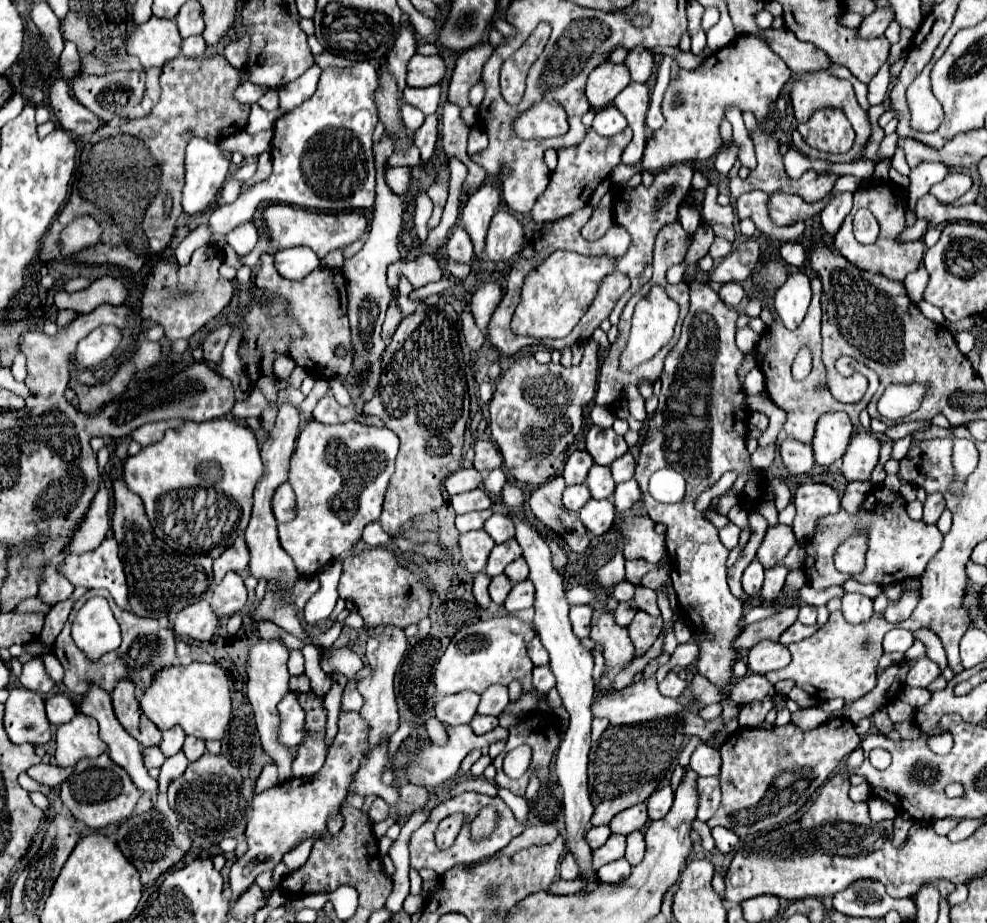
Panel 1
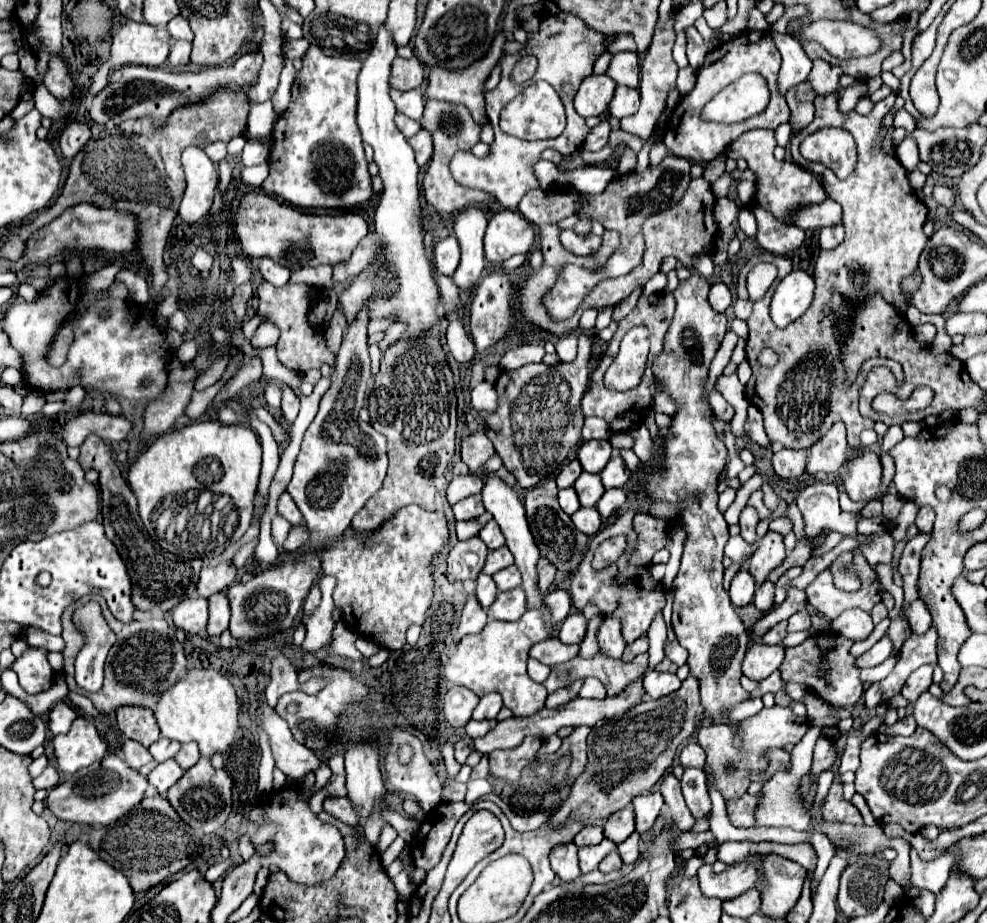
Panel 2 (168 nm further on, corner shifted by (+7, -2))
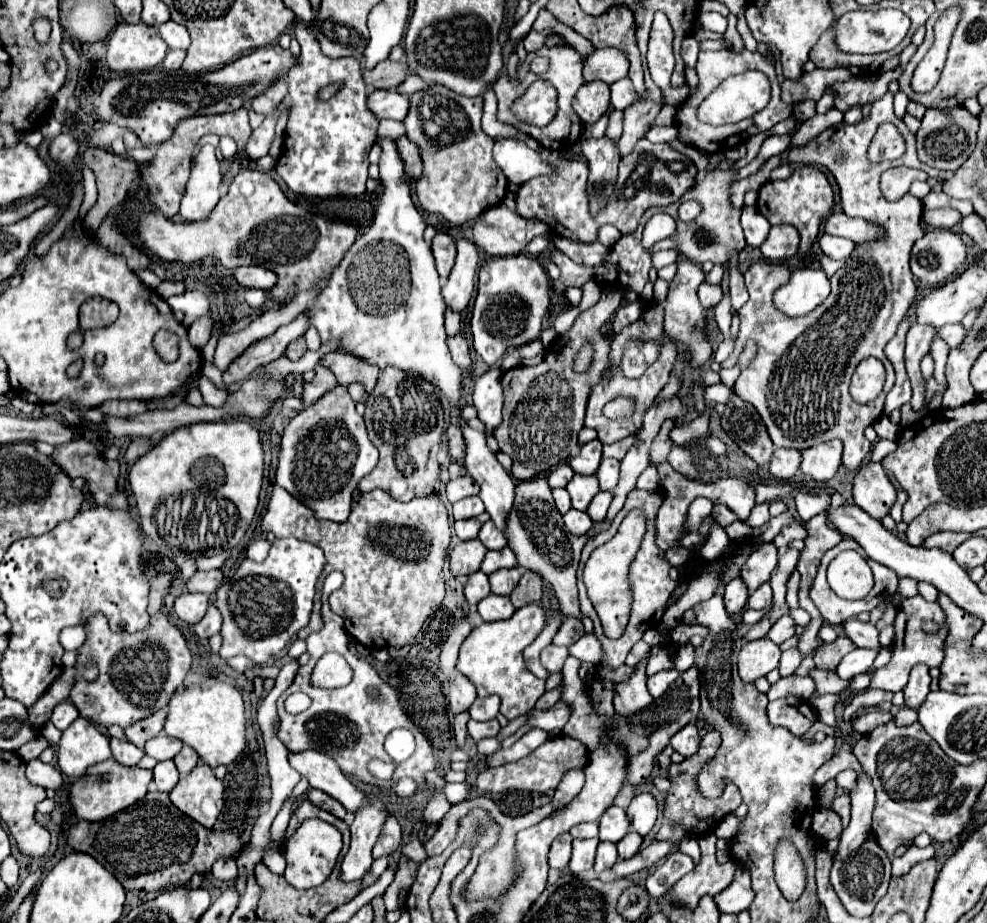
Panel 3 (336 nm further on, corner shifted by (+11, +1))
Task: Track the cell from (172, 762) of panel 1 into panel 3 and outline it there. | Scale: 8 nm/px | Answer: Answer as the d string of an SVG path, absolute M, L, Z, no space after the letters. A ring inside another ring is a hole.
M162 761L154 767L154 781L160 791L170 791L178 783L178 769L174 761Z

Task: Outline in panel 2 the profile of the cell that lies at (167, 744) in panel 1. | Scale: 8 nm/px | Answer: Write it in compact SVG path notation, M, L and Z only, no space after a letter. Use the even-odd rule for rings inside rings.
M160 738L160 740L156 740L148 750L150 750L150 754L154 756L156 762L164 762L164 760L174 758L174 754L180 750L180 746L182 746L180 742L172 742L172 740Z

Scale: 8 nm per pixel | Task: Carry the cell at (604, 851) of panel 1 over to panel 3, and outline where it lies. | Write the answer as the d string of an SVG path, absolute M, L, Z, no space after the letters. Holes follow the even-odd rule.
M574 839L572 843L572 859L570 859L570 871L574 875L592 869L594 865L594 853L600 839Z

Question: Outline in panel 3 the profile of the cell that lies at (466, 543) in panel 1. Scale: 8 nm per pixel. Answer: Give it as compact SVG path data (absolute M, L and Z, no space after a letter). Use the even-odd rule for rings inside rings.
M480 539L470 541L458 541L452 555L450 555L450 571L454 577L460 575L472 575L480 569L480 563L486 555L486 547Z

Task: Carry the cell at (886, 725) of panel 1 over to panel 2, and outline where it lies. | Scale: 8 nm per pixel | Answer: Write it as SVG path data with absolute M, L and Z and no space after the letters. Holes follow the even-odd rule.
M910 714L904 717L902 720L898 721L898 724L893 726L882 725L879 728L879 732L884 732L889 736L901 735L901 736L910 736L914 733L917 728L917 723L915 718ZM895 731L895 733L891 733Z

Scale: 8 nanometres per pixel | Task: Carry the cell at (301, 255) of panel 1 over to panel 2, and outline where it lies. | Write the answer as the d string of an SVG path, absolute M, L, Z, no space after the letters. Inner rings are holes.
M262 258L258 262L258 272L272 286L284 286L290 280L290 270L288 268L282 268L282 264L274 264L274 260Z

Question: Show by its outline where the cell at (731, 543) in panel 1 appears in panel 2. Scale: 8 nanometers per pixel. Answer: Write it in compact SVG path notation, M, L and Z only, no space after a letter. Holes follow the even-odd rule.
M734 536L734 538L730 538L728 544L726 544L726 556L728 556L732 562L744 564L744 562L750 560L750 556L754 554L756 548L758 548L756 544L748 544L742 536Z

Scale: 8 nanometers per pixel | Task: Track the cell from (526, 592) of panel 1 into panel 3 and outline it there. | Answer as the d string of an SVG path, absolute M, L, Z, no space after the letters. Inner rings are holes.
M490 593L486 599L478 603L478 613L484 621L500 621L500 619L510 619L514 615L516 607L512 605L510 597L500 597Z

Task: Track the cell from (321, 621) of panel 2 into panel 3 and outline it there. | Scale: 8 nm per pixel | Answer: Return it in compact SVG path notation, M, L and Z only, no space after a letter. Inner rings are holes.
M332 571L326 581L324 581L324 589L322 589L322 621L324 621L324 627L316 633L310 633L308 639L306 639L306 645L308 645L308 663L302 665L296 673L296 679L294 683L280 695L278 699L278 715L280 715L280 741L290 749L290 751L304 751L304 749L314 749L318 753L324 753L328 757L332 757L340 769L344 773L352 773L356 775L358 779L362 779L364 783L370 783L370 785L376 785L376 787L384 787L384 789L392 789L400 779L404 777L410 777L416 781L418 785L418 791L426 791L426 773L428 771L434 771L436 769L436 761L434 761L434 755L432 755L432 747L428 743L428 739L424 737L424 733L408 719L408 715L402 711L400 707L400 701L398 701L398 693L396 689L392 689L388 683L384 683L378 673L372 669L370 663L366 663L364 659L356 657L354 653L350 653L350 657L346 653L340 653L340 651L350 651L348 649L348 633L344 631L344 619L334 615L328 607L328 595L336 589L340 589L344 577L342 573L338 571ZM328 651L336 651L340 653L342 657L346 657L348 665L352 667L354 671L354 677L350 681L350 685L346 687L340 687L340 689L316 689L316 687L310 687L310 673L316 665L316 661L328 653ZM374 685L378 689L378 695L372 697L368 693L368 687ZM294 691L302 691L306 693L310 699L312 699L312 705L316 705L316 715L310 715L308 709L302 711L304 717L284 717L284 699L294 693ZM346 711L350 711L350 717L344 715ZM396 727L406 727L414 733L416 737L416 751L412 753L412 757L408 761L404 761L402 765L396 765L394 769L394 775L390 781L384 781L384 779L378 779L374 777L370 771L368 771L368 761L370 759L382 759L382 761L390 761L388 753L384 751L384 737L396 729Z

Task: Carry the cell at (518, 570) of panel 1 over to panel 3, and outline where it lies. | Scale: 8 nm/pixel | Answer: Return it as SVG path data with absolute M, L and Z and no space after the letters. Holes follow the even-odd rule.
M500 569L490 575L490 587L492 593L496 595L510 595L512 589L518 585L518 581L520 581L518 569Z

